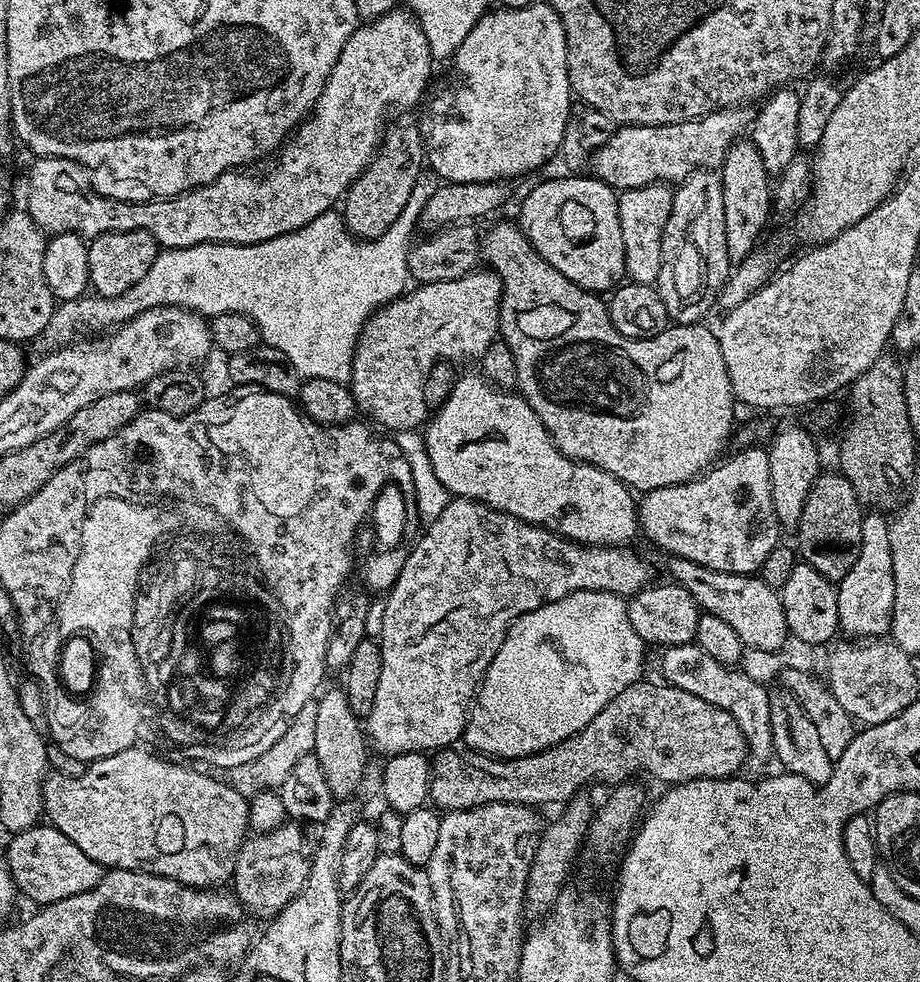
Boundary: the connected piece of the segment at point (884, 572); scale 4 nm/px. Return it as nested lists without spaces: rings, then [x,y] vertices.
[[[872,510],[862,522],[862,546],[850,574],[838,581],[840,632],[848,638],[884,638],[889,635],[894,610],[894,558],[890,550],[890,520]]]

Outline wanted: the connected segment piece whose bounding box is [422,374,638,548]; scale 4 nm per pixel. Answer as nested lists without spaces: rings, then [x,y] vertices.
[[[475,375],[464,376],[453,386],[444,405],[433,411],[423,429],[424,446],[430,454],[430,466],[438,474],[438,482],[453,497],[477,500],[527,524],[539,524],[547,532],[574,544],[605,548],[631,545],[631,540],[638,536],[638,500],[628,485],[606,474],[606,470],[563,456],[523,396],[501,390],[489,384],[483,375]]]

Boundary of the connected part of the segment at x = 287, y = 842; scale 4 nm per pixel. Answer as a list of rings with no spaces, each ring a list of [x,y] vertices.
[[[285,822],[269,832],[249,835],[236,851],[230,888],[253,917],[276,916],[298,895],[302,886],[306,886],[312,865],[313,845],[310,840],[308,844],[300,828],[303,827],[299,823]]]

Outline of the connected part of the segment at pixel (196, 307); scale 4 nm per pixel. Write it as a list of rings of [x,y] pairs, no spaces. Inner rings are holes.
[[[423,170],[420,172],[418,174],[417,184],[414,186],[414,190],[411,191],[409,201],[406,202],[406,206],[404,206],[401,214],[397,220],[389,226],[386,232],[382,233],[382,235],[376,239],[357,239],[356,236],[349,232],[347,226],[344,224],[343,215],[341,215],[339,211],[333,210],[318,214],[318,218],[314,218],[314,222],[310,222],[290,234],[282,234],[278,238],[270,238],[266,242],[258,242],[257,244],[195,244],[189,248],[166,248],[157,251],[156,257],[154,258],[154,266],[150,266],[150,270],[146,270],[146,275],[143,276],[137,284],[130,286],[130,290],[126,290],[126,294],[118,294],[117,296],[85,294],[79,296],[76,300],[66,300],[57,303],[54,314],[50,318],[50,322],[44,331],[42,337],[43,343],[52,344],[50,346],[63,345],[65,342],[72,340],[70,338],[75,332],[84,332],[87,328],[106,328],[105,330],[112,330],[119,325],[127,323],[128,320],[132,320],[139,312],[150,310],[152,307],[187,308],[192,312],[200,313],[201,316],[205,318],[211,318],[218,314],[226,314],[227,312],[237,312],[238,314],[246,314],[246,318],[250,318],[254,321],[260,331],[261,341],[263,341],[267,347],[277,348],[279,352],[286,354],[290,366],[294,366],[294,370],[304,380],[326,378],[329,382],[348,384],[352,379],[354,350],[356,349],[356,343],[360,337],[360,331],[364,328],[364,323],[372,317],[377,308],[382,308],[385,304],[390,303],[391,300],[396,300],[399,296],[404,295],[406,289],[409,287],[408,249],[414,240],[412,231],[415,230],[416,223],[418,225],[421,223],[426,202],[430,202],[430,197],[434,194],[434,190],[438,190],[441,183],[440,177],[437,176],[435,172],[431,170]]]

